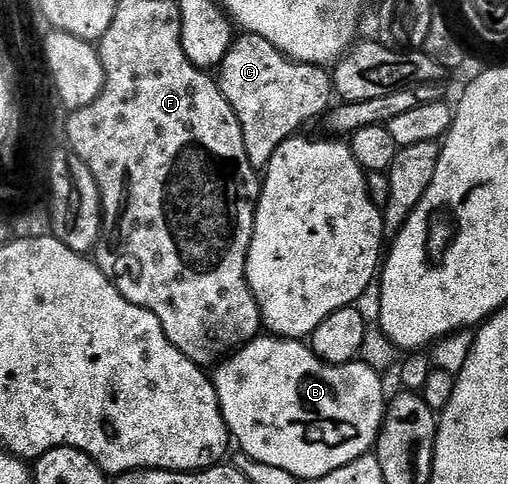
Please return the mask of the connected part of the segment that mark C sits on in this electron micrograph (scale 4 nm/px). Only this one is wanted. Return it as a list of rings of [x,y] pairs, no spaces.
[[[238,34],[225,59],[220,63],[219,72],[223,97],[227,97],[231,109],[235,109],[235,117],[239,117],[239,125],[243,129],[243,145],[247,145],[247,157],[251,165],[258,169],[268,167],[275,149],[279,149],[283,141],[294,138],[304,123],[324,116],[335,99],[333,81],[324,66],[315,63],[294,63],[282,51],[275,49],[271,41],[258,35]]]

